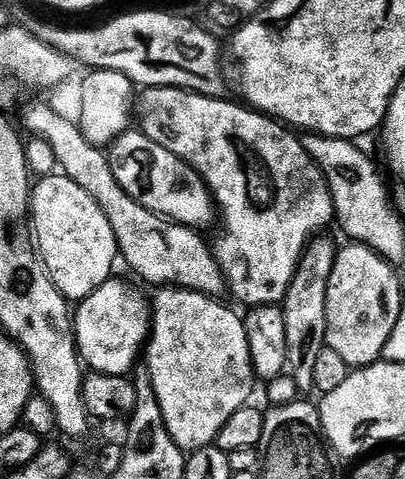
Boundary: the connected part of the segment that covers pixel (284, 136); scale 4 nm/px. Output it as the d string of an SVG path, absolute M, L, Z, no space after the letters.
M150 86L142 88L136 98L135 117L140 123L140 132L192 165L213 194L220 216L221 213L225 216L229 234L215 245L215 252L217 262L225 272L228 292L233 292L245 307L275 305L284 302L297 264L301 261L301 252L311 236L324 230L321 229L324 225L334 224L333 200L325 183L325 174L307 155L298 134L288 133L280 120L229 100L204 97L202 93L173 86Z

